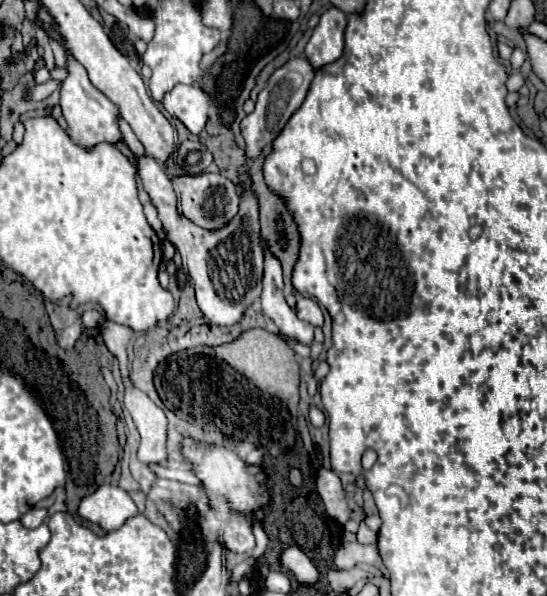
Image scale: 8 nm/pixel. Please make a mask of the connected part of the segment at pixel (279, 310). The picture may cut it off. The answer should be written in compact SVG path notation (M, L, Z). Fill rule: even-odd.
M262 245L264 251L264 279L262 279L262 293L260 293L260 303L262 303L262 311L266 317L270 317L276 327L280 329L280 333L310 345L314 339L314 327L300 321L296 317L296 313L288 307L284 293L282 293L282 267L276 255L272 255L272 251Z

